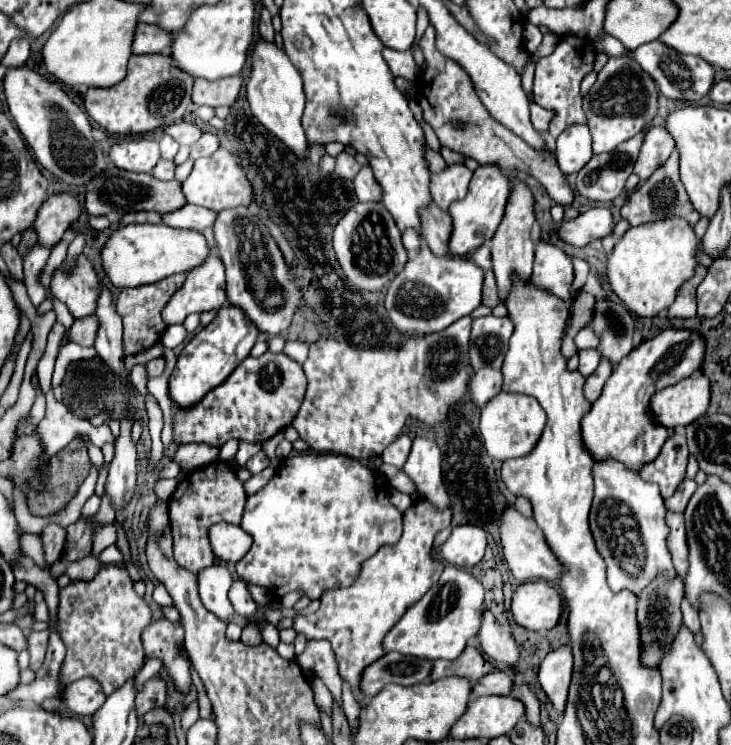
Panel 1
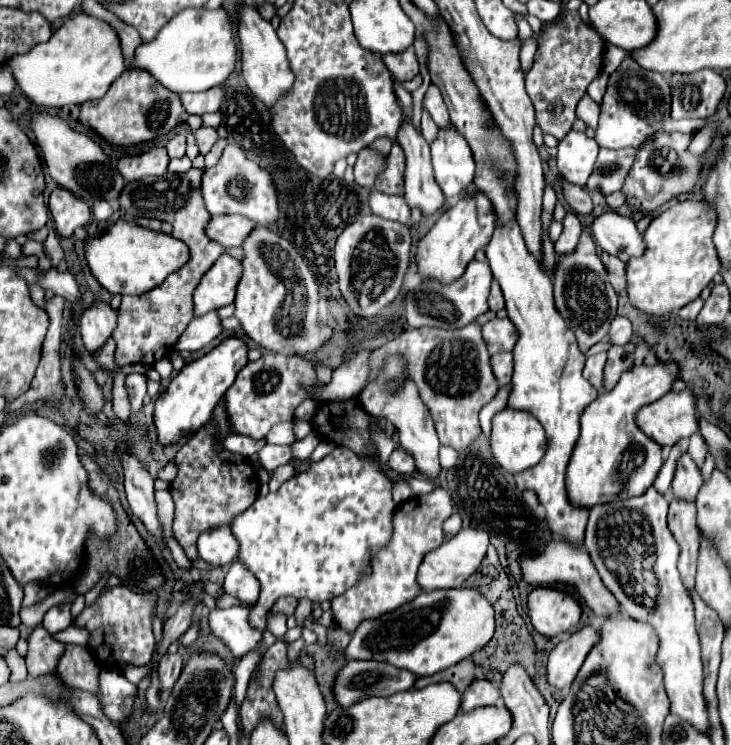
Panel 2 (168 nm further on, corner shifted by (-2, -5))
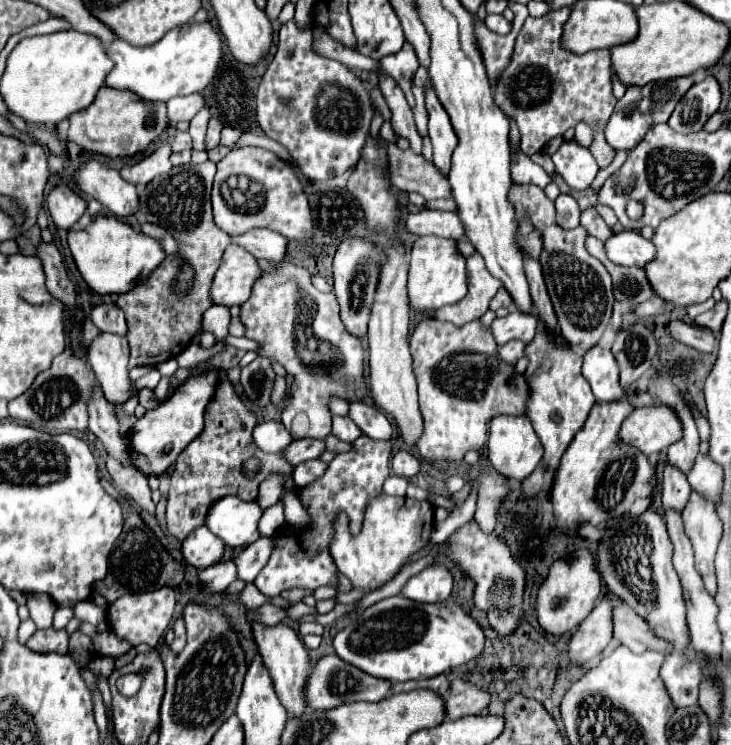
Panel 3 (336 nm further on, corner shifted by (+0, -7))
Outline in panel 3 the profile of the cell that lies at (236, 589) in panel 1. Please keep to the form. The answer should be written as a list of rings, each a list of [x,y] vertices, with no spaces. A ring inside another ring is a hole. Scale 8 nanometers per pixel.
[[[261,537],[261,539],[253,541],[251,545],[247,545],[245,551],[241,551],[235,559],[237,573],[239,573],[237,577],[243,579],[245,583],[253,583],[255,577],[259,575],[259,571],[269,561],[273,547],[275,547],[275,539],[269,539],[269,537]]]

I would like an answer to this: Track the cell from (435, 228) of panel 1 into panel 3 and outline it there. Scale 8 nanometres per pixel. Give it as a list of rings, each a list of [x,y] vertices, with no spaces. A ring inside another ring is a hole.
[[[381,75],[379,77],[379,87],[381,87],[381,93],[393,113],[393,129],[401,135],[401,137],[407,137],[411,141],[411,149],[421,153],[421,143],[423,139],[419,137],[417,133],[417,127],[415,127],[415,121],[413,121],[413,111],[401,91],[401,87],[397,87],[397,83],[389,77],[389,75]]]

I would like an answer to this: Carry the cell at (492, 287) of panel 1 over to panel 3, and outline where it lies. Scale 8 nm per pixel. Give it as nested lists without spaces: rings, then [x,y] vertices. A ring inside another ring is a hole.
[[[499,289],[499,293],[493,297],[493,301],[491,301],[491,309],[493,311],[497,311],[499,307],[511,307],[513,305],[513,299],[511,299],[511,295],[509,295],[509,291],[507,289]]]

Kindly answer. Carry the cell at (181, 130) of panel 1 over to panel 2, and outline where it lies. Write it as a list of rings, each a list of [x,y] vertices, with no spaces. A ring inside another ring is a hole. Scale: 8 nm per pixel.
[[[201,127],[195,131],[195,141],[197,141],[201,155],[205,155],[213,147],[213,143],[217,141],[217,131],[213,127]]]

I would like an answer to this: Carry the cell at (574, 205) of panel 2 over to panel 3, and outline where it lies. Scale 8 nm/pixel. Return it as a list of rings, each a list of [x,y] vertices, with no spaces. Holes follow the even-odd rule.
[[[595,207],[585,209],[585,211],[581,213],[581,225],[585,227],[585,231],[587,231],[589,235],[597,237],[597,239],[603,241],[603,243],[609,239],[609,235],[613,235],[613,229],[605,225],[605,221],[599,217],[599,213],[595,211]]]

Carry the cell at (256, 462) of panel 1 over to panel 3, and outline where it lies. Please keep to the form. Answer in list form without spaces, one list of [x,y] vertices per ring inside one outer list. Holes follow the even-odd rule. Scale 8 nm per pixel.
[[[299,439],[299,441],[293,441],[285,451],[285,459],[291,463],[291,465],[299,465],[307,459],[317,459],[321,457],[321,453],[325,451],[325,441],[319,441],[319,439]]]

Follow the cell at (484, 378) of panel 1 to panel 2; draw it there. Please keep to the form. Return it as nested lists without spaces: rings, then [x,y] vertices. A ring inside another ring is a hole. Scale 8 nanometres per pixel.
[[[497,353],[491,357],[491,369],[495,373],[499,389],[509,385],[513,373],[513,355],[511,353]]]

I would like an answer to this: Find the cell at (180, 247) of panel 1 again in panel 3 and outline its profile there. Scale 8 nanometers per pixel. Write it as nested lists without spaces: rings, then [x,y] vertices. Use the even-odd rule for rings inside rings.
[[[97,215],[85,229],[67,233],[67,245],[73,255],[73,261],[85,279],[85,283],[101,295],[111,293],[127,293],[133,289],[135,283],[145,279],[159,263],[165,259],[163,247],[159,241],[147,237],[141,231],[135,231],[131,225],[119,221],[117,217]]]

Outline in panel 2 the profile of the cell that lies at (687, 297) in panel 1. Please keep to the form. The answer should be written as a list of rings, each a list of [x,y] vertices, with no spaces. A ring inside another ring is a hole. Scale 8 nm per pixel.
[[[695,299],[689,305],[685,305],[685,307],[679,309],[679,317],[687,319],[687,321],[695,321],[697,315],[699,315],[699,311],[701,311],[701,307],[703,307],[703,299]]]

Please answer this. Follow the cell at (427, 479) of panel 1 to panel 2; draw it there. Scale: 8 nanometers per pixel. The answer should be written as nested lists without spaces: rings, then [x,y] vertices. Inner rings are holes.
[[[391,357],[385,363],[383,373],[371,385],[367,385],[367,389],[363,389],[359,401],[371,415],[383,415],[395,425],[401,447],[407,453],[411,453],[413,459],[415,459],[417,473],[427,477],[427,479],[431,479],[431,481],[437,481],[439,475],[441,475],[441,465],[439,465],[439,455],[437,455],[439,453],[439,439],[437,439],[437,431],[433,427],[433,419],[431,419],[427,407],[419,399],[417,387],[411,381],[405,379],[403,387],[399,387],[395,393],[387,393],[385,391],[385,385],[389,381],[401,381],[401,377],[403,377],[403,361],[399,357]]]

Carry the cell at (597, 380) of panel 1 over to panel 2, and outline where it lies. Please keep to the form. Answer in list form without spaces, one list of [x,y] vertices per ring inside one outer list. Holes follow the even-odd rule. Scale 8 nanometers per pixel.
[[[627,343],[623,347],[611,347],[607,351],[607,365],[603,369],[603,389],[601,391],[611,391],[617,381],[619,381],[619,375],[623,371],[627,371],[629,367],[633,367],[633,351],[635,351],[635,345],[633,343]]]

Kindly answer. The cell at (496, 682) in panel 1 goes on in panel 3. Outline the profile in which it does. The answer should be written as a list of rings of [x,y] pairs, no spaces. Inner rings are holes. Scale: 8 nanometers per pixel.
[[[453,677],[449,679],[449,697],[445,699],[445,717],[461,719],[465,715],[479,715],[489,705],[489,701],[489,693],[463,679]]]

